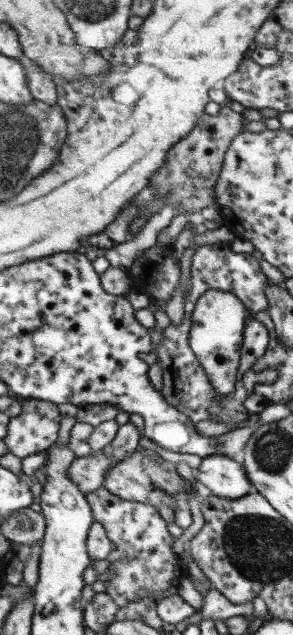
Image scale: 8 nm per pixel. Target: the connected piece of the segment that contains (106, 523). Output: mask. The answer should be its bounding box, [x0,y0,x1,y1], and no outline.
[87,487,180,608]

